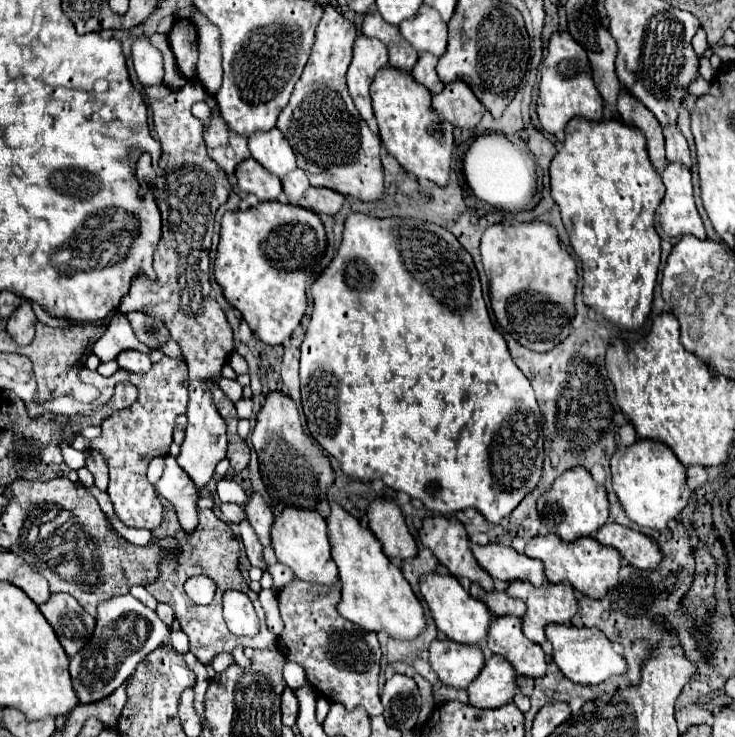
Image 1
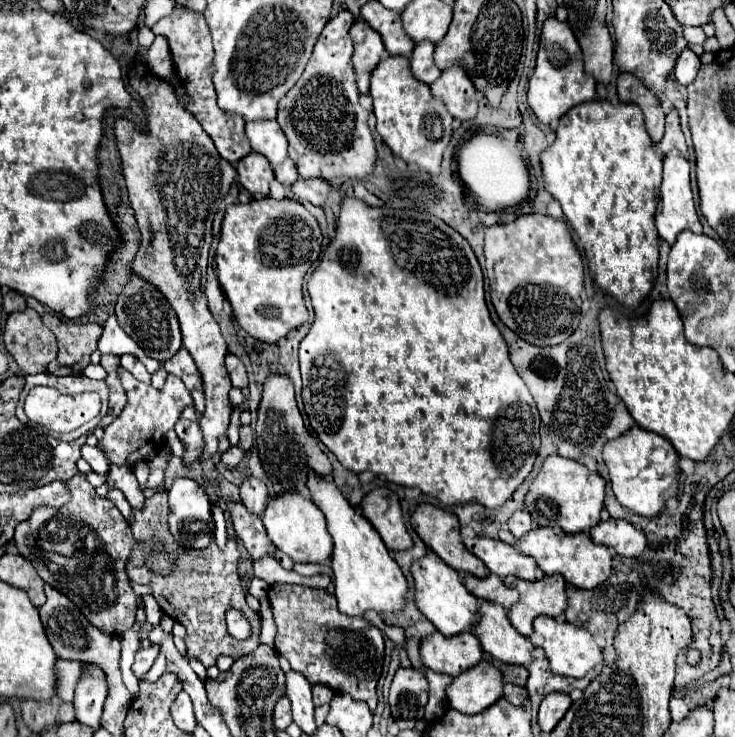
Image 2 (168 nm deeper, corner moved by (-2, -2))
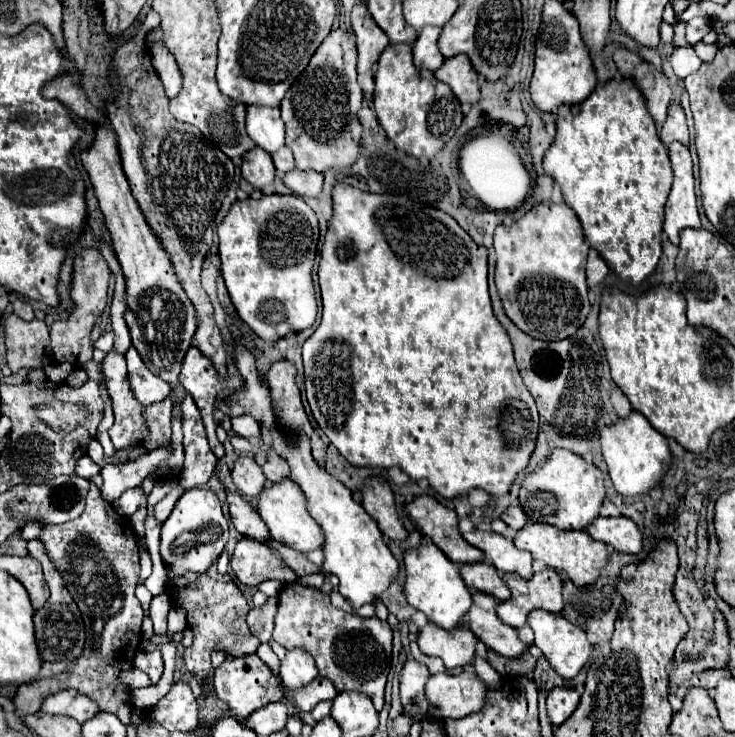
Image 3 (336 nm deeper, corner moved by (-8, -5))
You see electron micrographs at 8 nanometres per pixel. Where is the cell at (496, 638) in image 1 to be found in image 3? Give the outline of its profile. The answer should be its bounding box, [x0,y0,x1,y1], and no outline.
[461,592,527,658]

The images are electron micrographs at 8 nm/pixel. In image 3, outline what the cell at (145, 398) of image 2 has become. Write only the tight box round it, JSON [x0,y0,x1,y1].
[103,360,147,448]

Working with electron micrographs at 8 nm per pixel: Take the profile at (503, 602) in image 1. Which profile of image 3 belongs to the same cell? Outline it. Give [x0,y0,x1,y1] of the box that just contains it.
[459,562,511,600]

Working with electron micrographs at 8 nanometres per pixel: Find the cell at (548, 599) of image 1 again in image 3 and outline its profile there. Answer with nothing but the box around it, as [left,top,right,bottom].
[497,568,563,628]

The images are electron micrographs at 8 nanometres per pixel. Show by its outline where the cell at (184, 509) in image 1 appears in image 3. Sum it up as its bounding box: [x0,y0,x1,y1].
[159,488,229,576]

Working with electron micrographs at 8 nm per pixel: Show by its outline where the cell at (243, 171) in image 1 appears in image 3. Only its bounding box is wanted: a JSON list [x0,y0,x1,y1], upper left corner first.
[241,146,275,190]

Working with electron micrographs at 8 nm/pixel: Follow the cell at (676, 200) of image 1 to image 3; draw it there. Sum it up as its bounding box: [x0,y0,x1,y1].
[663,142,701,244]

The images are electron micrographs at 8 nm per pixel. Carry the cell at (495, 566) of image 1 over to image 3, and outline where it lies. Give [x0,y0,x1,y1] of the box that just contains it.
[463,530,533,578]

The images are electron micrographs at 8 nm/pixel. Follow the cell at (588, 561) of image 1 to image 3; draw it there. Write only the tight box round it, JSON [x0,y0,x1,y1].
[515,524,607,586]

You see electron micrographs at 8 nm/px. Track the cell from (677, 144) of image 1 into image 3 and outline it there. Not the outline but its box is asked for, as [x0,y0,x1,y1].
[659,104,689,146]

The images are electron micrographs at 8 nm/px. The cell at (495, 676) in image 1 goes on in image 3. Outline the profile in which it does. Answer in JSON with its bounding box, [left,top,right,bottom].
[425,668,487,720]

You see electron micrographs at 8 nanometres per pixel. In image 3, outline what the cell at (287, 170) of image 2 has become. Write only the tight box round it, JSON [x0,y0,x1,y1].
[273,146,295,176]

